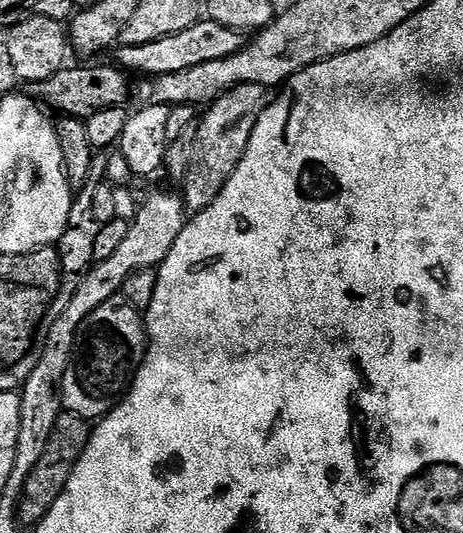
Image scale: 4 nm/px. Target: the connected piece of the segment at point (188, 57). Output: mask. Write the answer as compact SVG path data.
M201 18L194 26L182 30L178 34L170 34L166 38L158 38L158 42L146 42L131 46L120 46L115 49L115 63L121 69L133 68L136 72L144 72L148 76L162 74L178 74L178 70L190 70L190 66L202 66L202 62L215 62L218 58L230 58L230 54L238 54L238 50L246 43L241 33L230 30L226 26L218 26L218 22Z

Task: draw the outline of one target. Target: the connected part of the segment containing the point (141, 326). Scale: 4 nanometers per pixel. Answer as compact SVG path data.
M123 295L110 298L82 322L62 389L65 409L89 422L99 422L128 394L136 372L144 365L149 346L146 320L141 309L130 306Z

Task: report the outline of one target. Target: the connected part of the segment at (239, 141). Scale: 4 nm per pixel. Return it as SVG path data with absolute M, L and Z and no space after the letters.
M240 84L228 92L223 92L214 103L207 105L204 121L195 129L194 162L190 162L190 170L182 181L182 199L185 209L195 214L218 198L234 170L238 170L238 162L246 154L246 146L250 142L250 134L254 134L254 126L266 107L266 89L253 84Z

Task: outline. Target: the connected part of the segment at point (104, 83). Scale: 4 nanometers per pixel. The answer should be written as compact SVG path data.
M100 62L89 63L92 64L89 68L65 66L58 74L50 74L50 78L42 82L28 84L26 94L31 100L53 113L60 116L73 116L75 120L83 121L87 121L89 116L98 114L98 110L123 105L124 99L130 96L130 84L128 88L128 80L124 77L127 75L111 63L110 65L96 63Z

